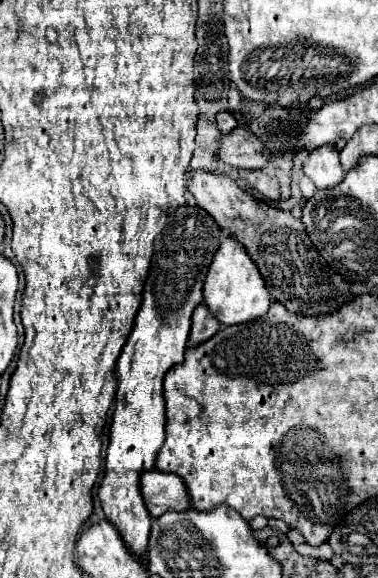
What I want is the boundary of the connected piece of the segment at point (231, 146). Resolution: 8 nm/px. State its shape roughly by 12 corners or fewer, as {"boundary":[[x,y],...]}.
{"boundary":[[238,125],[222,135],[218,157],[236,169],[262,169],[270,151]]}

